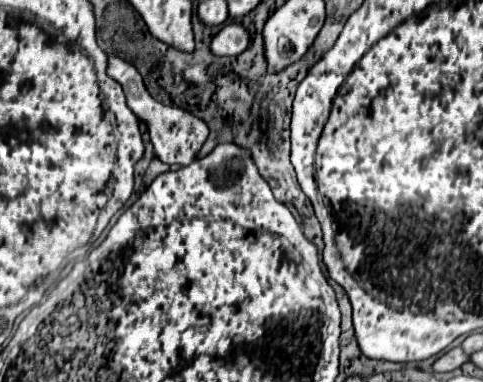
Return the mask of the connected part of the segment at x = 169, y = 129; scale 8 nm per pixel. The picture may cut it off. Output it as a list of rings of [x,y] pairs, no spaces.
[[[109,56],[109,68],[107,68],[107,74],[117,80],[121,86],[123,86],[123,92],[125,92],[125,98],[127,98],[127,106],[135,112],[135,116],[147,124],[147,130],[149,130],[149,136],[151,136],[151,142],[155,146],[155,156],[173,166],[173,164],[179,164],[179,166],[187,166],[191,164],[195,158],[197,158],[197,152],[201,150],[203,142],[207,140],[207,134],[209,134],[209,128],[207,124],[193,116],[191,112],[187,110],[181,110],[177,106],[165,106],[161,102],[157,102],[145,88],[143,84],[143,78],[139,76],[139,72],[135,70],[135,66],[127,64],[125,60],[117,58],[117,56]]]

